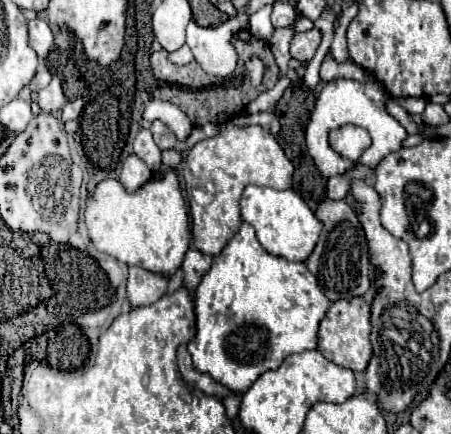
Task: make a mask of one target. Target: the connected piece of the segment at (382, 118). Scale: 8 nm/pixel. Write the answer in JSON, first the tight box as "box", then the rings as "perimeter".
{"box":[306,79,406,177],"perimeter":[[[336,79],[336,81],[326,83],[326,87],[322,89],[322,93],[316,101],[316,107],[310,115],[310,123],[308,123],[308,129],[306,129],[308,153],[314,159],[322,177],[344,175],[346,171],[350,171],[354,167],[354,163],[350,163],[348,159],[342,159],[334,149],[330,149],[328,133],[334,127],[354,123],[358,127],[364,127],[370,133],[372,145],[362,153],[362,159],[358,161],[360,165],[376,167],[388,153],[394,153],[394,151],[400,149],[402,141],[406,139],[406,129],[392,115],[386,113],[386,109],[384,109],[386,99],[388,99],[388,95],[386,95],[384,87],[380,83],[376,83],[374,79],[368,79],[366,83],[358,83],[358,81],[350,81],[350,79]]]}

